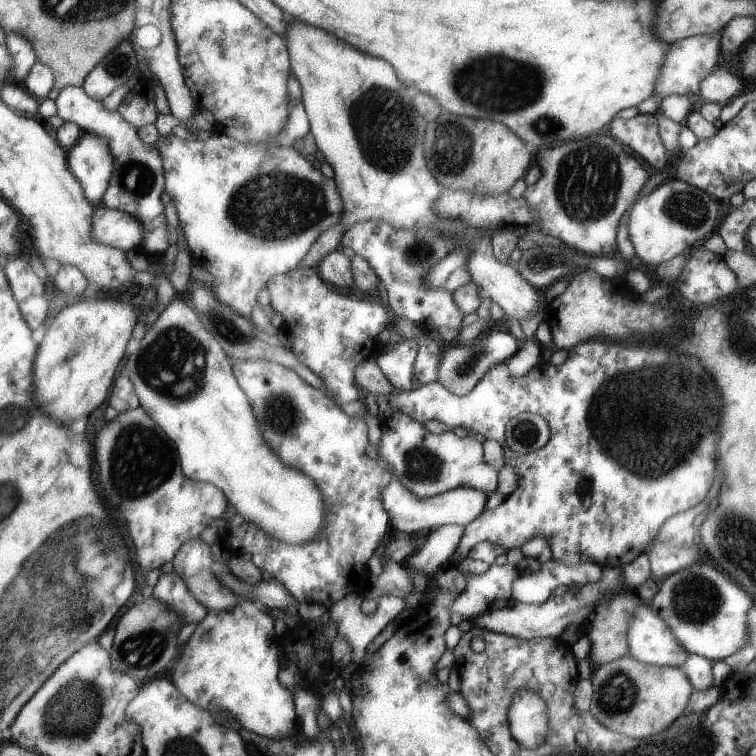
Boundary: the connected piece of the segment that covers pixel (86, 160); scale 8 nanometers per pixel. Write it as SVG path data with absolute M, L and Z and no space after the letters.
M84 132L69 153L69 166L83 184L85 197L92 204L101 205L114 172L115 158L109 142L100 135Z

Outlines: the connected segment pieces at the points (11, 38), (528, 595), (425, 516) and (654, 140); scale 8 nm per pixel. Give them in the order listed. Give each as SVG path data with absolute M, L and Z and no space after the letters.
M8 32L7 42L13 56L13 68L9 78L12 83L21 85L22 80L37 61L37 54L31 42L19 32Z
M552 558L542 563L539 572L521 574L512 583L514 602L541 605L550 598L554 590L560 587L582 586L599 581L603 567L594 561L570 566Z
M398 479L392 480L383 488L383 505L391 517L393 532L407 532L412 536L429 533L444 525L460 525L465 527L487 508L488 494L470 487L458 487L434 497L420 498L409 491Z
M638 113L629 119L615 118L605 133L619 139L633 153L639 154L654 170L660 171L668 164L668 152L656 114Z

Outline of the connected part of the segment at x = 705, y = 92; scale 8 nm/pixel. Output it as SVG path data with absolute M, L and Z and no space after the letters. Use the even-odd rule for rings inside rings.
M719 65L699 84L699 95L706 103L723 106L748 88L742 77Z

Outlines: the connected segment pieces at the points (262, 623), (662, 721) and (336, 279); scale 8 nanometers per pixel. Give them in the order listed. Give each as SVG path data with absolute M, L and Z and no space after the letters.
M244 600L230 610L211 610L196 624L197 627L182 648L180 662L172 672L172 682L193 703L206 710L227 710L242 724L243 728L269 739L292 737L299 729L296 698L279 678L282 659L274 632L274 620L264 610L256 608L252 600Z
M628 654L606 666L594 667L590 679L593 684L589 711L610 730L630 738L646 738L660 733L686 713L695 692L683 668L643 663Z
M336 249L328 253L317 265L319 275L340 290L356 291L351 260L342 250Z

